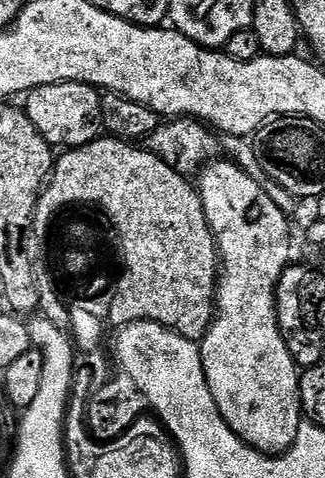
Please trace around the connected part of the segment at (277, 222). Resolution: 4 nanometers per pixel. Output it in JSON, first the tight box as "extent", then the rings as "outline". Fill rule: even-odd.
{"extent":[199,160,303,454],"outline":[[[214,160],[208,163],[199,174],[199,179],[201,178],[201,182],[199,181],[201,203],[205,209],[213,239],[217,242],[217,253],[219,255],[219,277],[215,291],[213,322],[199,343],[201,359],[203,360],[203,372],[207,376],[207,388],[211,388],[211,396],[215,400],[223,420],[227,420],[231,432],[235,432],[235,436],[239,436],[239,440],[243,440],[248,446],[255,448],[261,454],[284,454],[286,450],[291,448],[291,444],[295,444],[295,436],[299,432],[303,421],[301,413],[301,374],[299,373],[297,361],[291,356],[291,352],[287,352],[287,344],[283,340],[281,329],[277,323],[277,295],[275,287],[281,278],[281,273],[287,269],[291,262],[291,259],[289,259],[289,222],[285,219],[284,212],[277,207],[276,200],[247,171],[240,170],[233,162],[221,161]]]}

